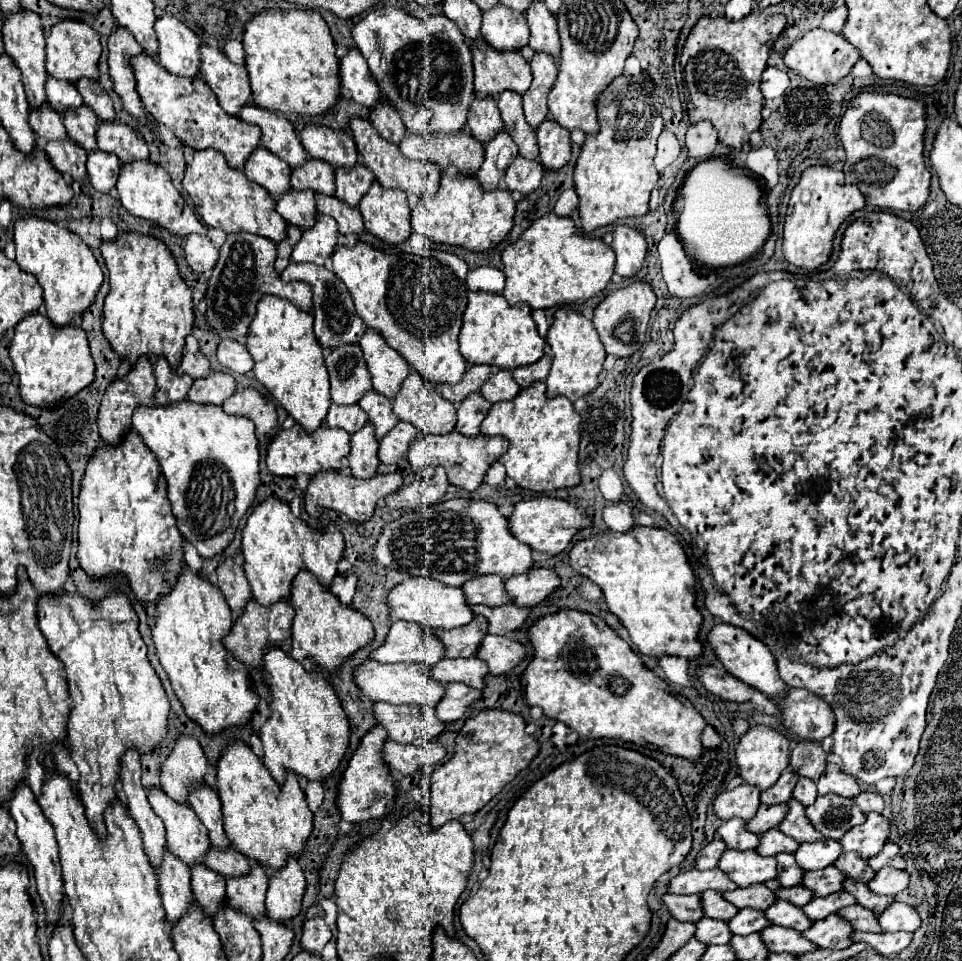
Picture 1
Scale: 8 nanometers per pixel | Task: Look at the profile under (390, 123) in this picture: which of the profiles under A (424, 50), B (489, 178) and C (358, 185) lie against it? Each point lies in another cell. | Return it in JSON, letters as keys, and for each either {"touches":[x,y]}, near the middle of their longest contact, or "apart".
{"A":{"touches":[397,113]},"B":"apart","C":"apart"}

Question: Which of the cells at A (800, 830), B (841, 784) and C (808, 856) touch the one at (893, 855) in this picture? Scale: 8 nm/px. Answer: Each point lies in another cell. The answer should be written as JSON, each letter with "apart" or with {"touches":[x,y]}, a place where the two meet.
{"A":"apart","B":"apart","C":"apart"}

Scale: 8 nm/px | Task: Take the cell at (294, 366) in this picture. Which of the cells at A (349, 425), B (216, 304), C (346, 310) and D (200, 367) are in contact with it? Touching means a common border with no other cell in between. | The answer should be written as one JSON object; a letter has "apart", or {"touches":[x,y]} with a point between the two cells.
{"A":{"touches":[327,413]},"B":{"touches":[277,297]},"C":{"touches":[315,335]},"D":"apart"}

